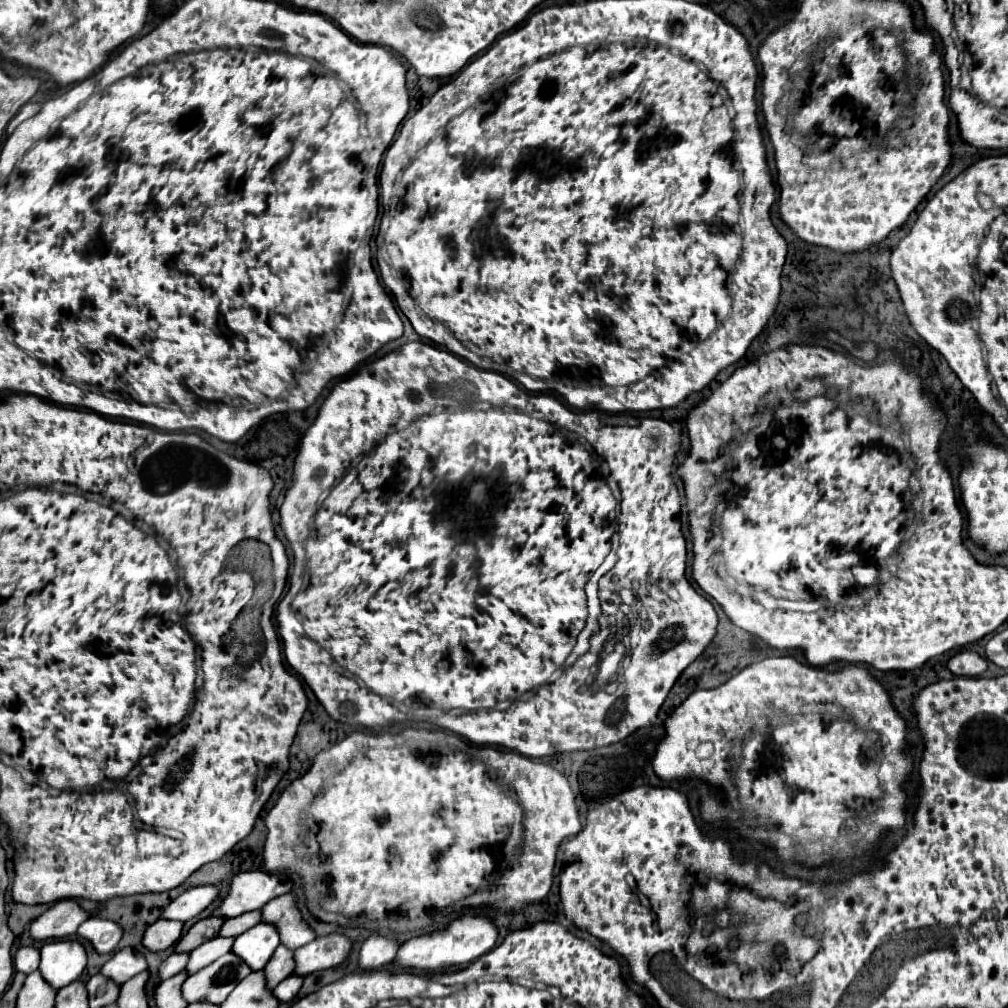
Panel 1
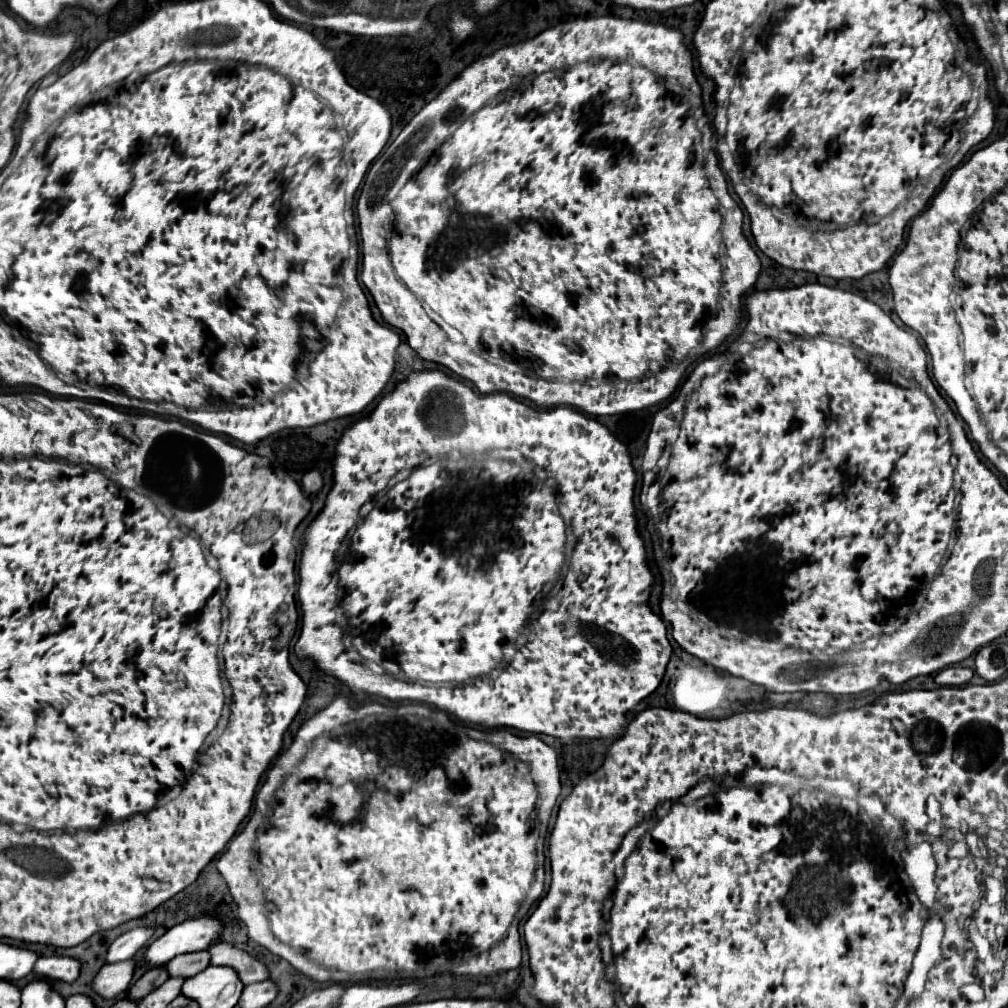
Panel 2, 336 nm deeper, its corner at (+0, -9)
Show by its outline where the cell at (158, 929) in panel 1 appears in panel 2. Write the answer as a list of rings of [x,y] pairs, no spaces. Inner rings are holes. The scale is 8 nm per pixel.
[[[126,959],[122,963],[108,963],[94,979],[94,991],[102,997],[116,997],[128,991],[134,977],[136,961]]]

